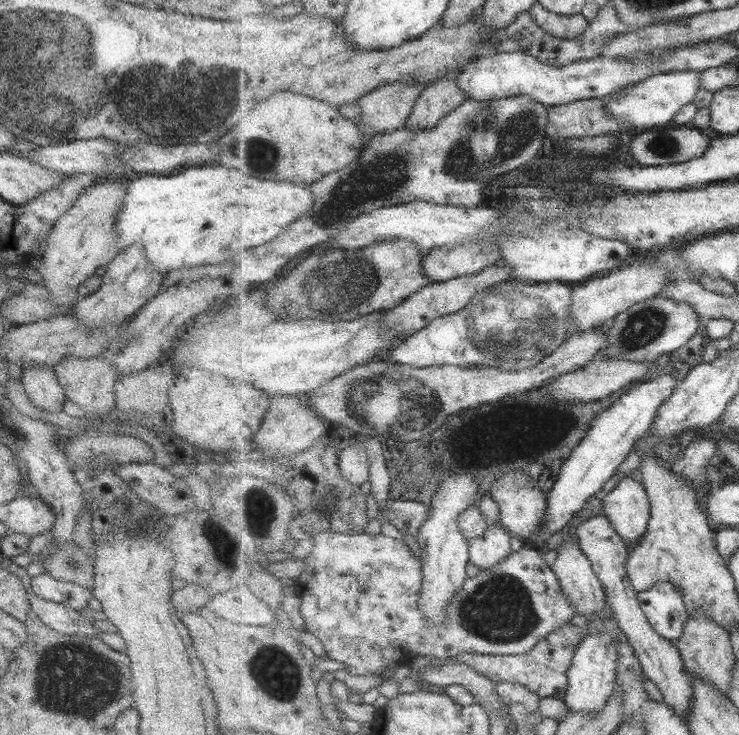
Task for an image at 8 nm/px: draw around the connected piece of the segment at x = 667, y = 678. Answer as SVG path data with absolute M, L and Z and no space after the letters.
M593 512L591 516L593 516L591 520L587 520L583 526L576 528L576 535L579 538L578 542L580 543L581 550L592 561L593 570L597 573L601 584L605 586L608 606L613 610L613 616L621 627L621 630L632 642L633 648L636 650L637 656L644 666L644 674L658 687L664 696L664 702L677 713L677 716L685 718L692 705L693 687L692 677L685 671L680 648L676 642L667 640L652 627L646 612L641 608L640 598L638 597L636 588L633 586L632 580L629 578L628 568L626 567L631 552L627 549L627 542L625 542L624 537L613 528L612 521L604 513Z

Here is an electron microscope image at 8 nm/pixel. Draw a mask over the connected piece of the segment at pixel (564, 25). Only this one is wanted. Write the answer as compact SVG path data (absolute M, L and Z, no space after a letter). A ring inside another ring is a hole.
M537 1L530 10L534 21L549 35L559 38L577 38L590 27L583 14L563 16L547 10Z

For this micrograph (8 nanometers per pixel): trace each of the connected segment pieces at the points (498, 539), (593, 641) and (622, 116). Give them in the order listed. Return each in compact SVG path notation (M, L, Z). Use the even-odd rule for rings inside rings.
M498 524L490 526L483 536L470 539L470 562L480 570L490 569L513 552L512 534Z
M612 630L592 634L578 646L573 666L568 672L569 686L564 696L566 706L573 712L597 712L608 706L616 690L618 648Z
M681 70L661 73L639 81L634 87L619 91L606 104L606 110L617 120L628 122L639 131L652 127L663 127L671 122L685 105L693 103L697 90L701 88L701 72Z

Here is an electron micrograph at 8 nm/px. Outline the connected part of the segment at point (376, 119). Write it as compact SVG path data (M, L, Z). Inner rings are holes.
M399 82L376 88L355 103L361 111L356 123L363 137L404 129L417 100L425 90L424 82Z

